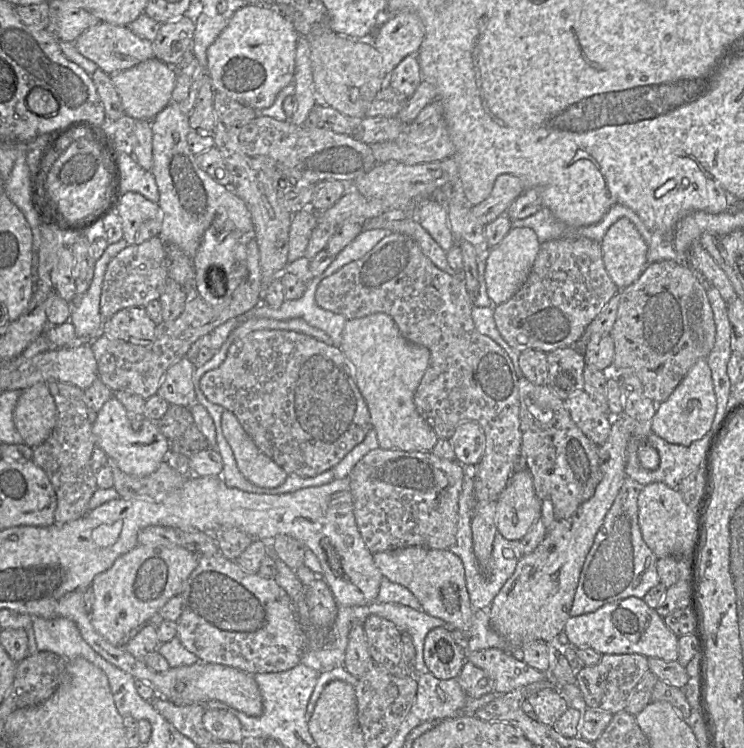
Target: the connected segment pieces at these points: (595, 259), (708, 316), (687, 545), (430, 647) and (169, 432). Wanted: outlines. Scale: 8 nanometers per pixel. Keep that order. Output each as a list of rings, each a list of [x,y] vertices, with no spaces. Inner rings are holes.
[[[581,236],[576,238],[560,238],[552,239],[540,243],[540,250],[534,261],[534,264],[520,287],[520,289],[505,303],[499,304],[494,307],[494,320],[496,327],[503,337],[503,339],[517,352],[522,352],[526,349],[535,349],[545,352],[546,354],[558,348],[574,346],[577,341],[583,335],[586,327],[590,322],[598,315],[598,313],[606,306],[608,301],[614,294],[618,292],[618,287],[610,278],[604,262],[603,262],[603,252],[602,245],[600,242],[592,240],[590,238]]]
[[[664,260],[653,262],[652,264],[647,265],[641,273],[640,277],[632,285],[621,290],[620,292],[620,302],[618,305],[616,321],[610,332],[610,335],[614,342],[614,359],[610,373],[617,369],[631,369],[642,382],[645,394],[655,403],[661,403],[671,395],[671,393],[680,384],[691,367],[698,360],[707,359],[713,349],[716,336],[716,327],[713,311],[707,296],[707,289],[701,283],[695,270],[689,264],[679,264],[675,261]]]
[[[662,482],[647,484],[638,500],[638,521],[643,540],[658,557],[687,558],[689,561],[695,537],[696,525],[693,510],[685,503],[677,488]]]
[[[437,627],[426,635],[423,656],[428,671],[446,680],[459,676],[466,661],[466,649],[455,642],[446,628]]]
[[[170,404],[156,423],[167,440],[169,452],[180,453],[190,458],[210,447],[187,407]]]

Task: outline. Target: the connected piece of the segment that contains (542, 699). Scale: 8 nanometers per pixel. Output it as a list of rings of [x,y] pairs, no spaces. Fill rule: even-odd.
[[[555,689],[535,691],[528,695],[526,700],[532,706],[537,721],[547,726],[554,726],[568,709],[566,699]]]

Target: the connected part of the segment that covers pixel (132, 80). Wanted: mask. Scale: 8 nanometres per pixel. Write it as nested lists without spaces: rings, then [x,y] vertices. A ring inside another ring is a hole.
[[[156,57],[109,75],[121,98],[124,113],[132,118],[150,120],[171,102],[176,69]]]

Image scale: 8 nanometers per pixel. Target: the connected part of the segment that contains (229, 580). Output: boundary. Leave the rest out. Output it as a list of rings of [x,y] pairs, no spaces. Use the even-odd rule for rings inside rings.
[[[221,553],[198,556],[198,565],[179,594],[182,613],[176,621],[176,637],[182,645],[202,662],[218,663],[251,675],[283,672],[298,665],[308,646],[308,638],[297,620],[293,603],[286,591],[273,578],[248,573]]]

